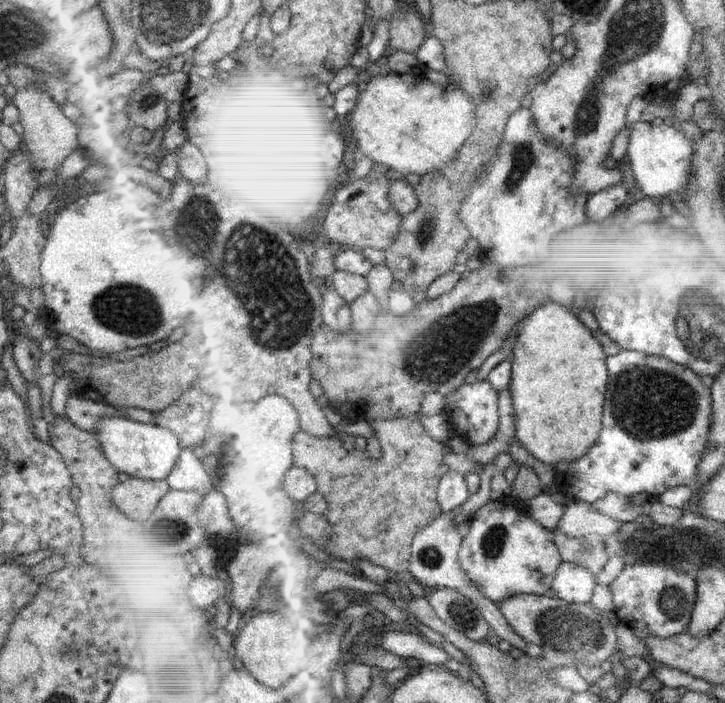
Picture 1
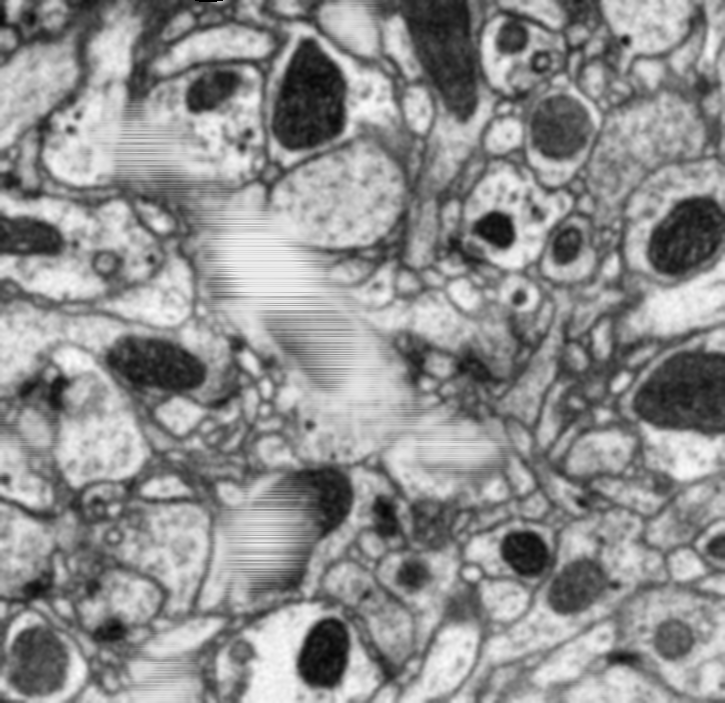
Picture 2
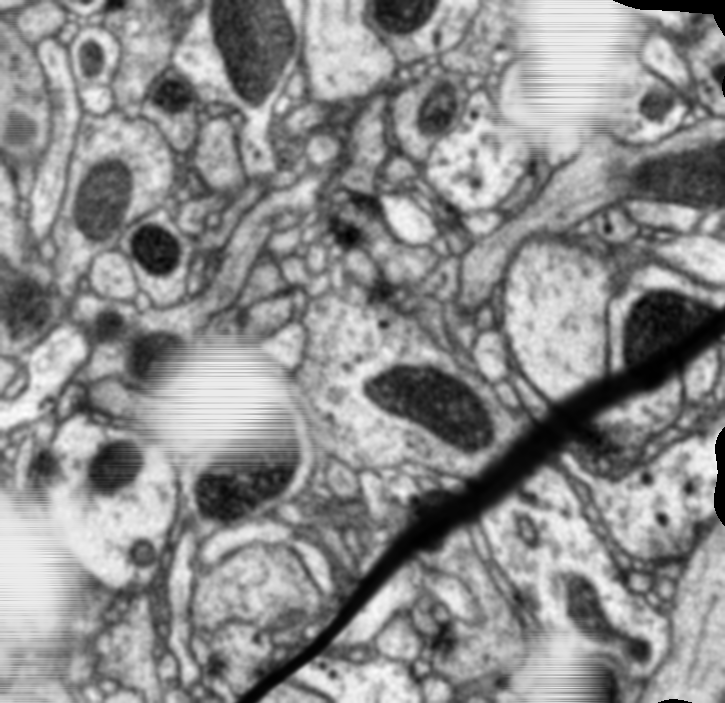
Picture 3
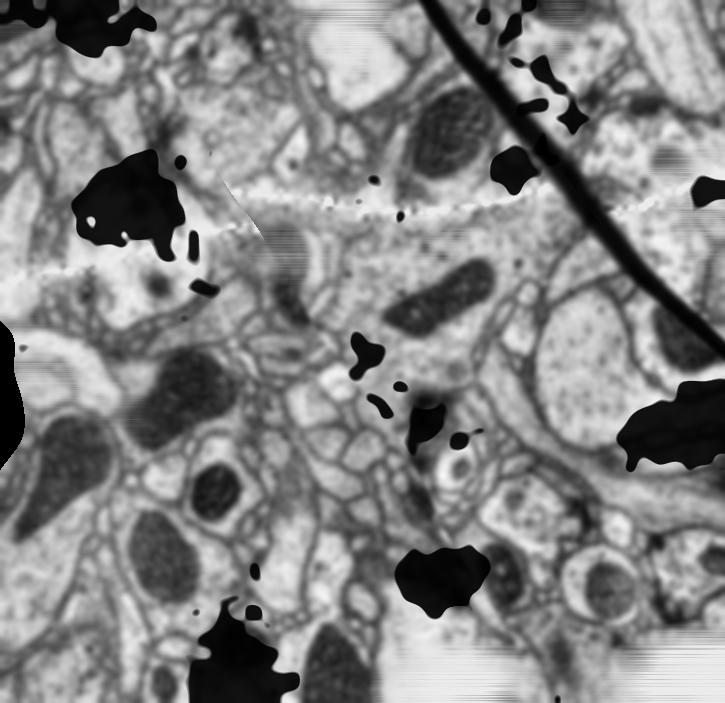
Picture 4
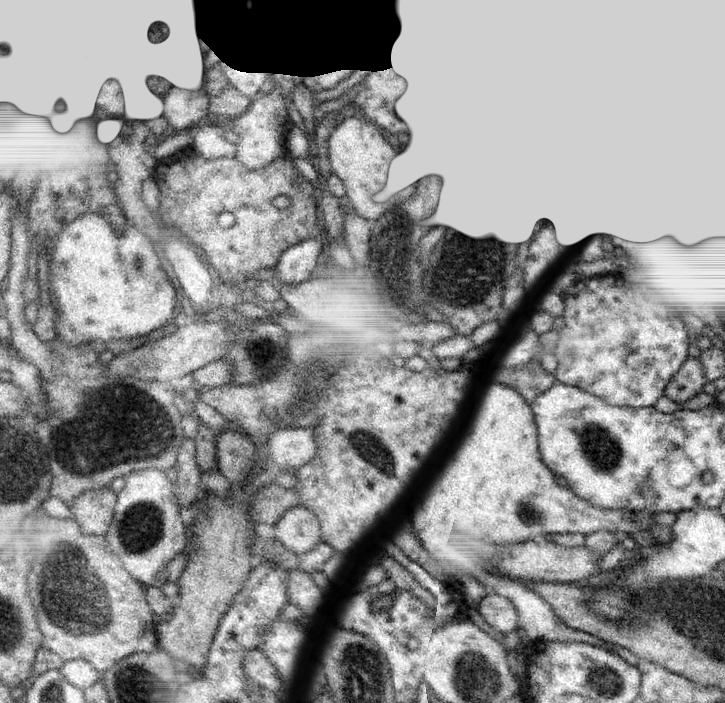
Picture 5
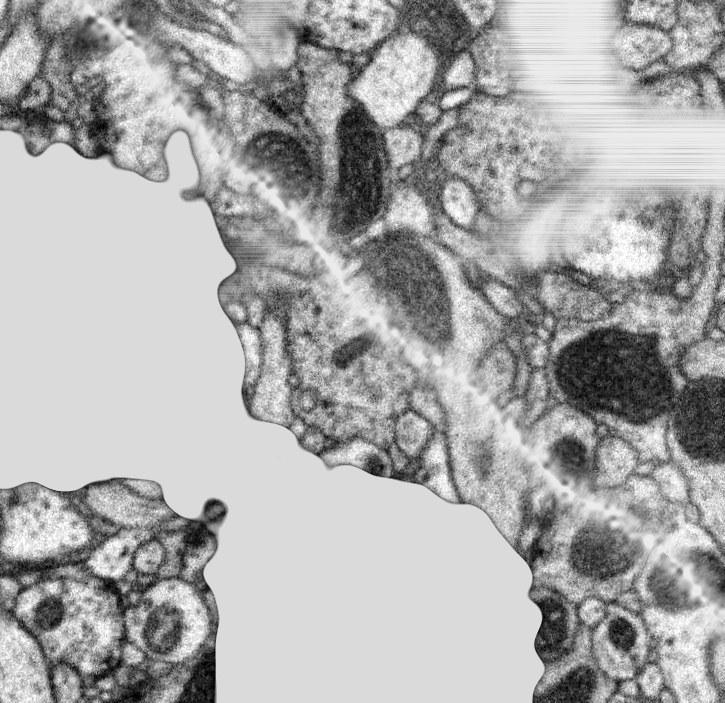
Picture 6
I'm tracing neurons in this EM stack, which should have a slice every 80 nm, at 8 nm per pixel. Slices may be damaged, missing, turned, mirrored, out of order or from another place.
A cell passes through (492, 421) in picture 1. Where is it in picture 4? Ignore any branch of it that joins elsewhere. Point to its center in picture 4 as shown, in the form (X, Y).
(521, 335)

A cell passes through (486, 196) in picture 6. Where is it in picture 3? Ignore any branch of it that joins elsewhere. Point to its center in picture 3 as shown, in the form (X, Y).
(260, 583)

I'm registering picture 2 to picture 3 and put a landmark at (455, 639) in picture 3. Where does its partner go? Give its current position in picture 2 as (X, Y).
(28, 369)

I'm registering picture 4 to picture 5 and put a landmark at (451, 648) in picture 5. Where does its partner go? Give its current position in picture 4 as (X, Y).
(585, 571)

